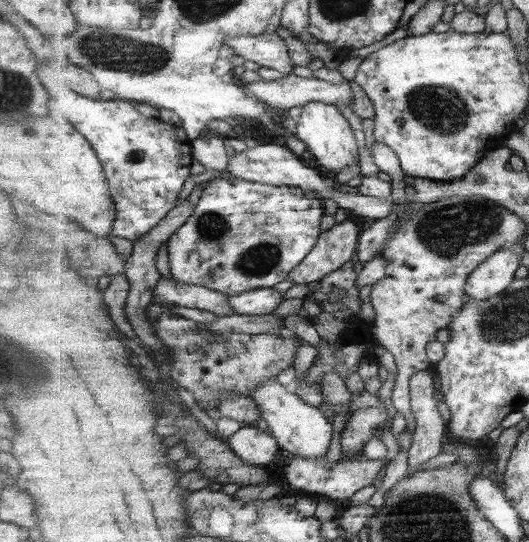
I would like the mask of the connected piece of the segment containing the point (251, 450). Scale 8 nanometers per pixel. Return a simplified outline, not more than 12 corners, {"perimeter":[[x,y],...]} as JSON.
{"perimeter":[[241,428],[226,441],[246,464],[274,462],[281,449],[268,429]]}

